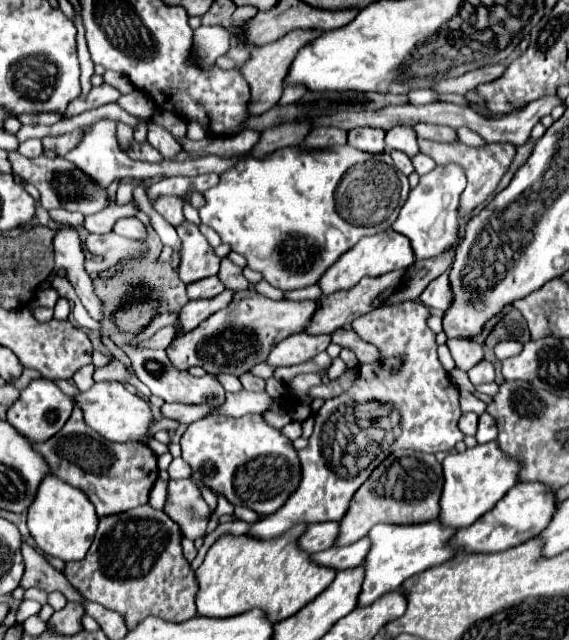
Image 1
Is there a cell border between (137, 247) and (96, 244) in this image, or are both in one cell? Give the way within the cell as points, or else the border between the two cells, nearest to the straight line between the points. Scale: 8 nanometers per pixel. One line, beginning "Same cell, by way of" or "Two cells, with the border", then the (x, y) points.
Same cell, by way of (116, 244)

